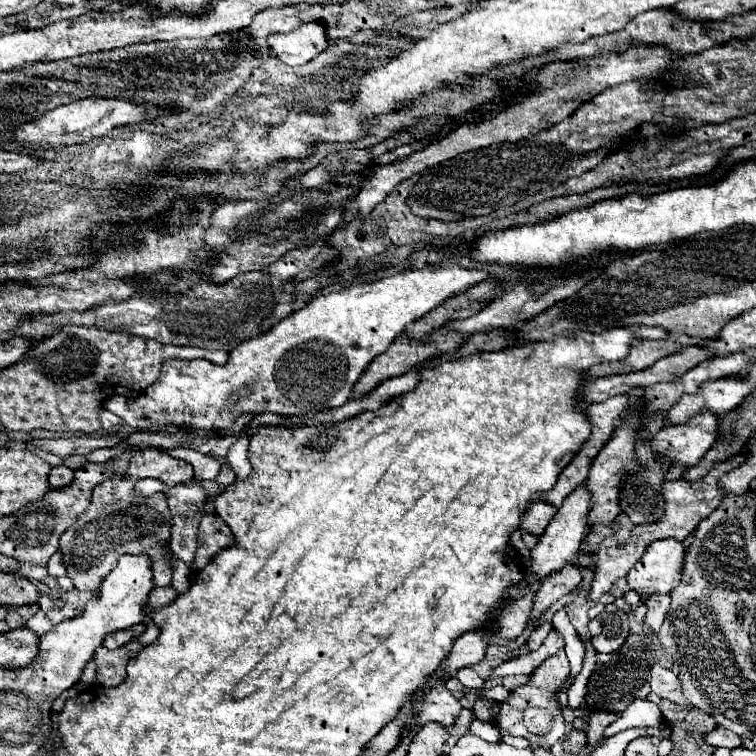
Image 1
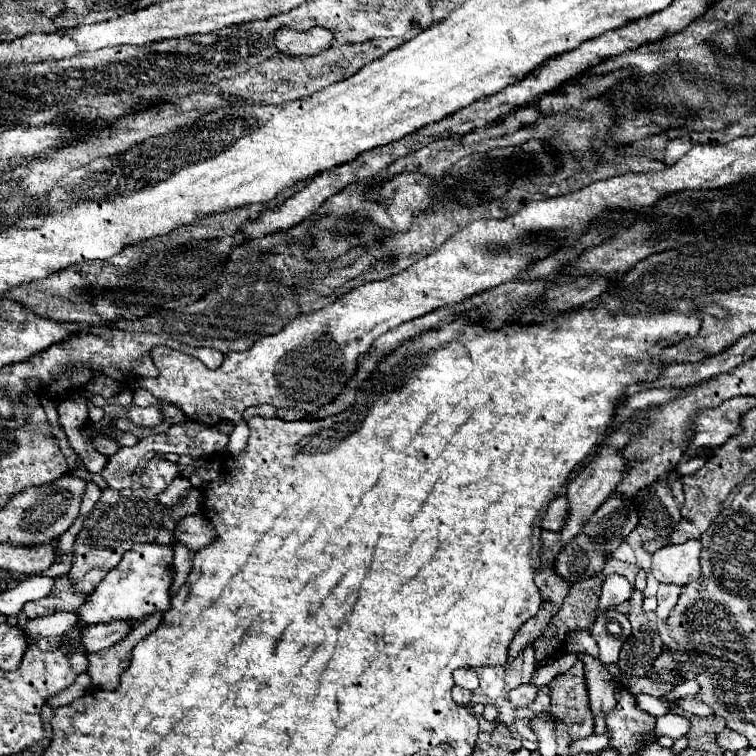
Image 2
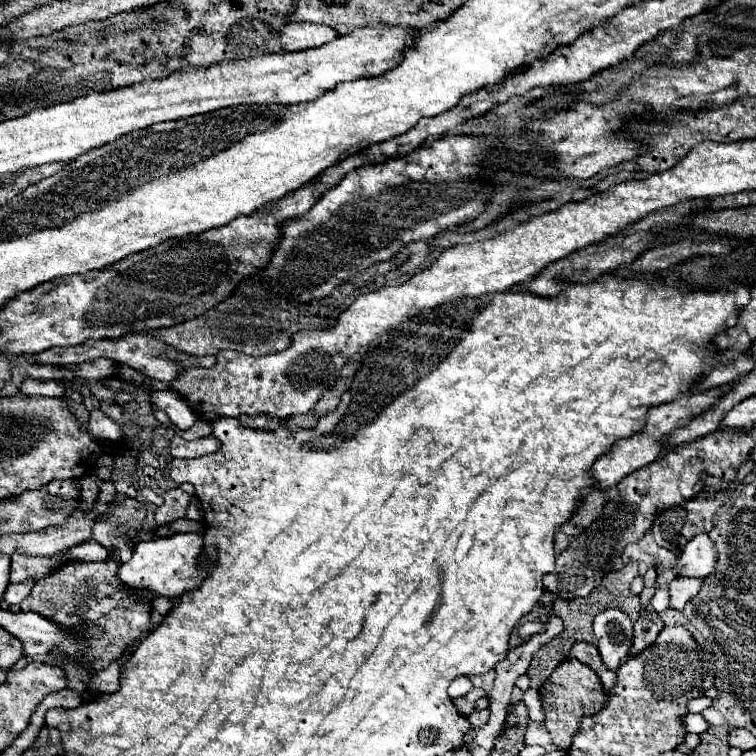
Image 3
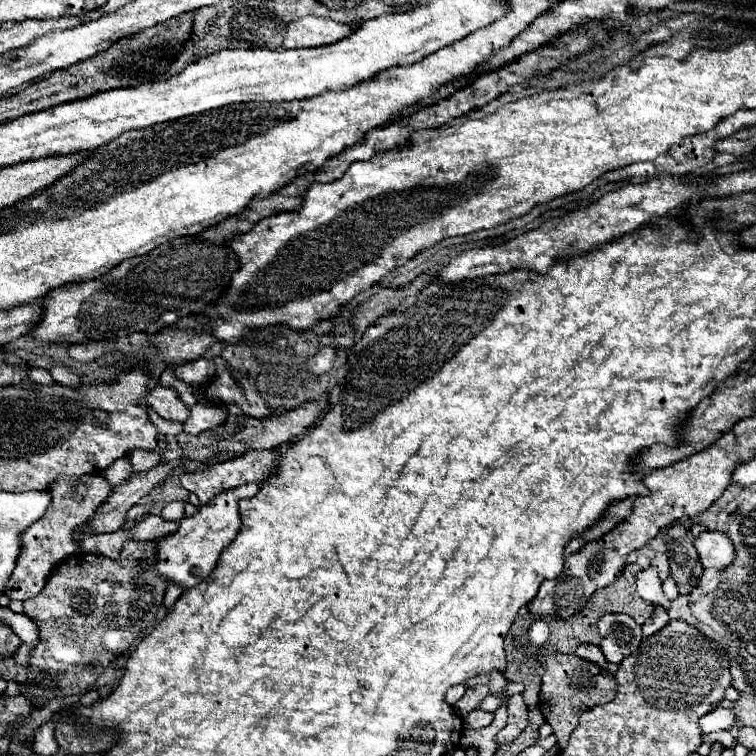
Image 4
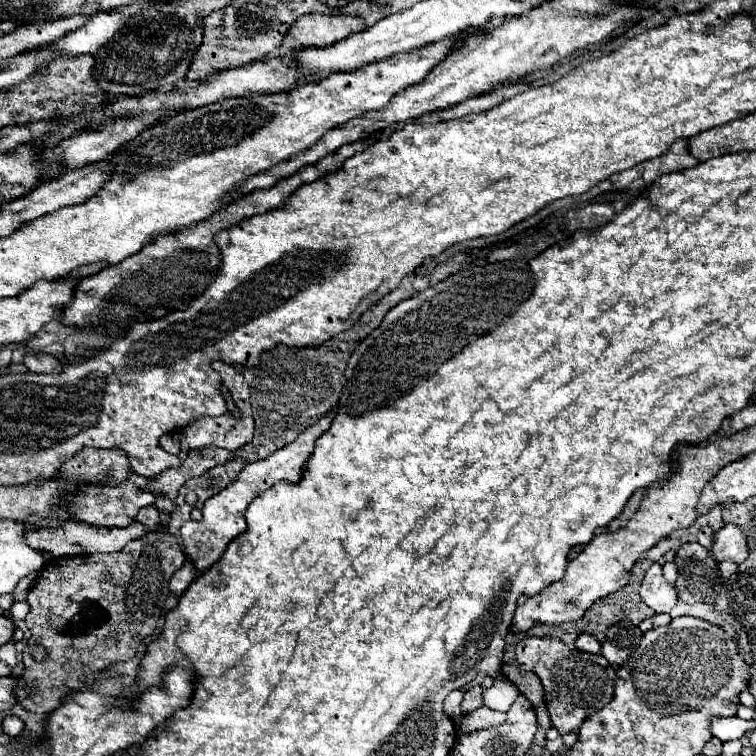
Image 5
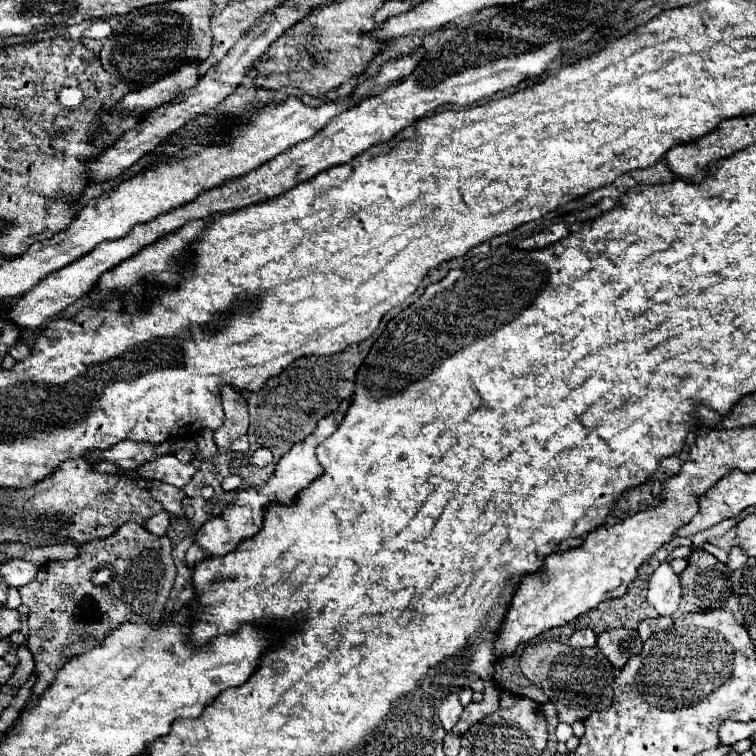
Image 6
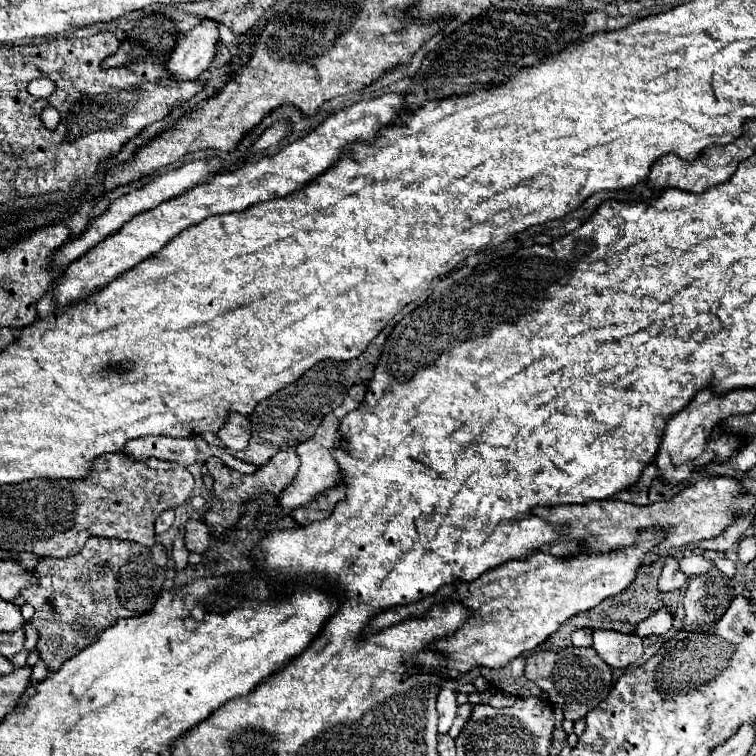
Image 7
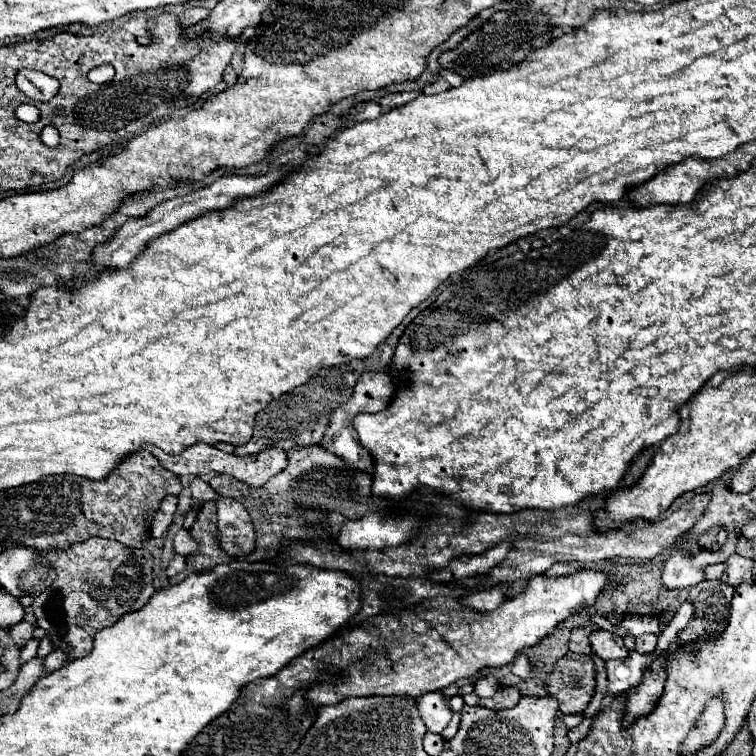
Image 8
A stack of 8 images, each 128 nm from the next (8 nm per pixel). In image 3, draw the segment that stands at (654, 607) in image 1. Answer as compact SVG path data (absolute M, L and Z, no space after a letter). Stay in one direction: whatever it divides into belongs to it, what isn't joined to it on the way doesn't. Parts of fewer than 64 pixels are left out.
M680 576L670 584L670 608L682 610L688 600L692 600L704 584L704 578L686 578Z

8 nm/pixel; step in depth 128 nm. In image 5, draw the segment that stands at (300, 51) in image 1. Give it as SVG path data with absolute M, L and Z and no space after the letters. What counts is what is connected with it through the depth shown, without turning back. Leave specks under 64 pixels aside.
M304 14L292 24L288 34L284 36L284 46L286 48L324 48L364 28L366 28L364 18L358 18L358 16Z

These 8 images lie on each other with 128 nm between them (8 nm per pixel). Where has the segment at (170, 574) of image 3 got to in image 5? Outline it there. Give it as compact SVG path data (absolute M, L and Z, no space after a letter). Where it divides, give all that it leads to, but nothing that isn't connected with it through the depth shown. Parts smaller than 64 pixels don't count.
M326 414L316 424L312 424L308 430L304 430L292 444L286 444L284 448L276 450L270 458L258 460L258 462L252 462L252 464L246 464L242 468L242 472L238 474L238 480L236 482L232 482L222 492L214 494L212 498L208 498L204 502L202 520L200 522L190 520L190 522L186 522L182 526L182 538L184 538L184 544L186 544L186 550L184 552L186 552L188 558L192 558L196 562L196 570L198 572L204 572L208 566L212 566L224 554L224 550L228 548L228 544L236 536L240 536L242 532L246 532L244 512L246 512L248 504L256 496L260 496L264 490L268 490L270 486L274 486L280 480L294 482L294 484L300 482L300 478L304 474L306 460L314 452L314 442L330 428L330 424L332 424L332 418L330 418L330 414Z

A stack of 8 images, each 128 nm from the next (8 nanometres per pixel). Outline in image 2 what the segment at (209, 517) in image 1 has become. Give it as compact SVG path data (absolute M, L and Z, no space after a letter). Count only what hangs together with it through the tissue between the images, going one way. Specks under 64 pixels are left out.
M194 514L194 516L184 516L176 528L172 530L174 540L182 542L184 546L188 546L190 550L202 550L204 546L208 546L214 538L216 538L216 530L212 526L212 522L208 522L204 516Z

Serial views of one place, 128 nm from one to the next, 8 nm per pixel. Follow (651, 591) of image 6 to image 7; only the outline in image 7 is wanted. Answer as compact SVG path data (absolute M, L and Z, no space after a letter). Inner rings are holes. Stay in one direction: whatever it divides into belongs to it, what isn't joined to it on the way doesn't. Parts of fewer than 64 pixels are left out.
M674 558L666 560L664 570L660 574L660 580L658 580L658 590L662 590L662 592L680 590L686 586L686 582L688 582L688 576L680 570L678 560L674 560ZM660 610L660 612L656 612L652 618L640 622L640 626L636 628L636 634L638 634L640 638L652 636L652 634L662 636L662 634L666 634L666 632L672 628L672 618L674 618L674 616L672 616L668 610Z

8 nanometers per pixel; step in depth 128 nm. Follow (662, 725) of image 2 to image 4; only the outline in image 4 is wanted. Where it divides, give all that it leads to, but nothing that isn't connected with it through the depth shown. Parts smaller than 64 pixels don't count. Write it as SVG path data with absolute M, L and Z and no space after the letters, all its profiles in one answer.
M714 708L710 714L706 714L702 720L700 720L700 728L704 734L710 734L710 732L718 732L718 730L730 730L734 724L738 722L736 714L728 708Z

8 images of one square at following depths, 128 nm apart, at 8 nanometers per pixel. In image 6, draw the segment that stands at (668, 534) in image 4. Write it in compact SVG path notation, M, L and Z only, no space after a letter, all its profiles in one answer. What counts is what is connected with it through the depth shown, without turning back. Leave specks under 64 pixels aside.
M696 550L690 558L688 558L688 568L680 574L682 580L682 598L694 606L701 609L714 610L719 609L723 604L718 604L730 597L728 590L730 590L730 568L722 562L718 562L712 554L704 552L704 550Z

